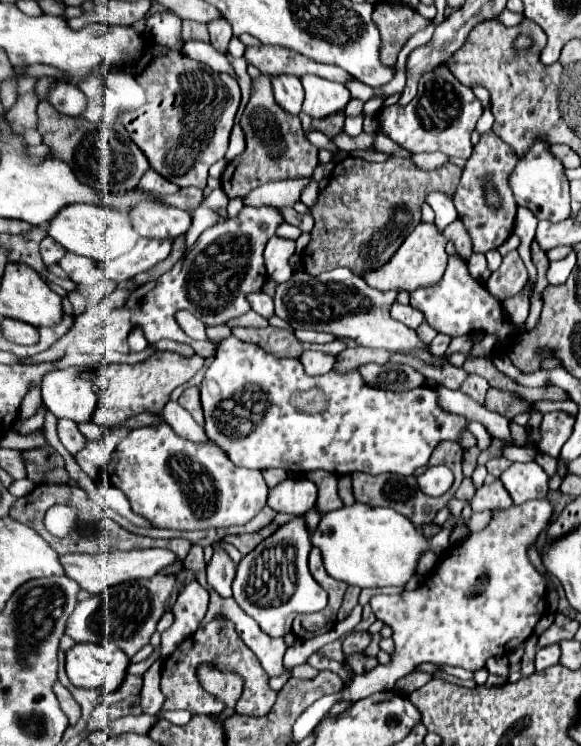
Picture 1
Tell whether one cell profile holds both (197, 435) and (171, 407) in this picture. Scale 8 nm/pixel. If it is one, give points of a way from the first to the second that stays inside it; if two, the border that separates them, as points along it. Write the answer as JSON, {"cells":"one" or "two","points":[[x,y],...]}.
{"cells":"one","points":[[181,419]]}

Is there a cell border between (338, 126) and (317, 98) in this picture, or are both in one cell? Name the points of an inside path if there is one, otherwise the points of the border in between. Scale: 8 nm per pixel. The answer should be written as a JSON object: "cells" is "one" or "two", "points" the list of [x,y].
{"cells":"two","points":[[303,111],[306,114],[308,114],[310,118],[313,119],[329,118],[332,117],[334,114],[346,113]]}

